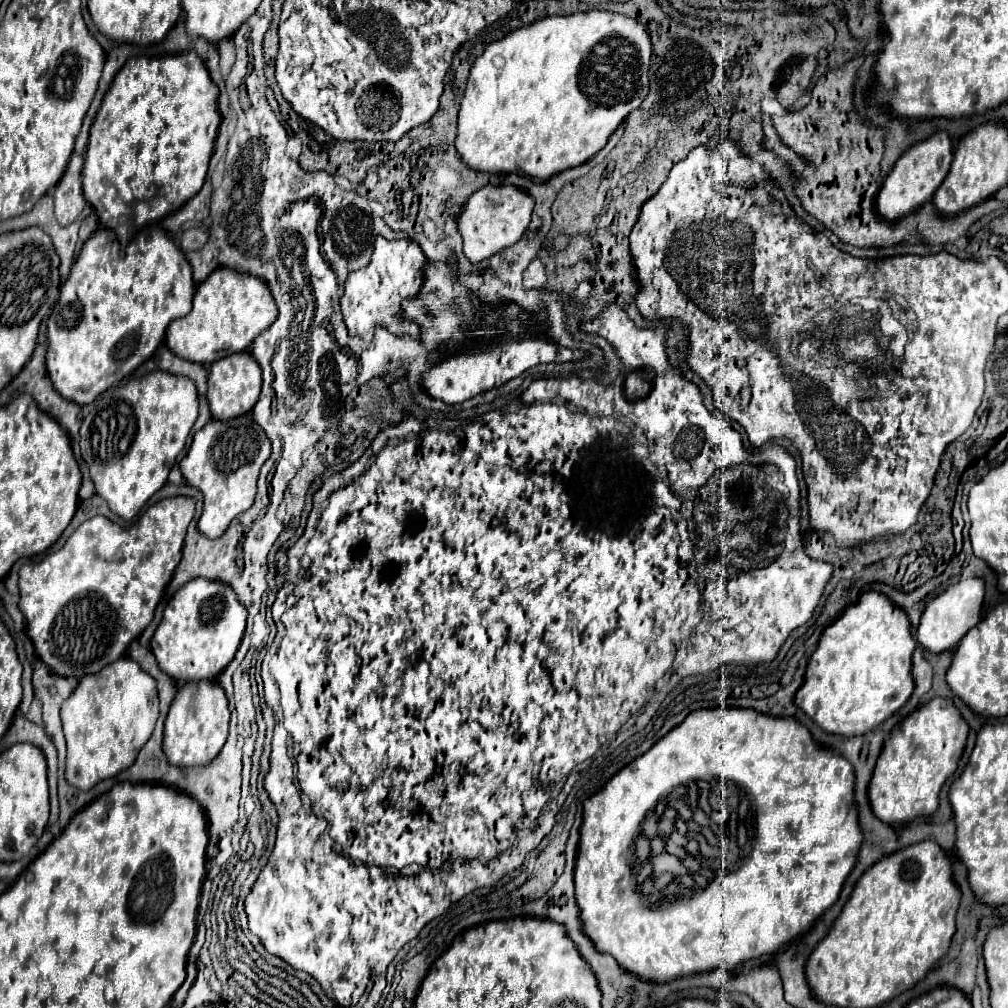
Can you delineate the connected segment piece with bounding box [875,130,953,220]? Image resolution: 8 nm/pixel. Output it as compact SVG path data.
M937 130L927 140L905 150L901 154L901 158L895 162L893 170L889 172L889 176L885 178L885 182L877 194L877 202L875 202L877 212L887 220L897 220L897 218L905 216L907 212L925 204L935 194L935 190L939 188L943 178L947 176L951 158L953 158L953 144L951 144L949 134L943 130Z

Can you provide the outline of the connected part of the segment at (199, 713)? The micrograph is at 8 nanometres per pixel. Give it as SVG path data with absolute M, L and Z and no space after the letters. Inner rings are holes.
M189 682L185 684L167 714L163 750L169 764L175 766L203 766L209 764L223 748L229 732L229 708L221 686L211 682Z

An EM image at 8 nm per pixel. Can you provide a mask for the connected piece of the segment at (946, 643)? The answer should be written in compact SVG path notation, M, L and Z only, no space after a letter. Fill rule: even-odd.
M967 578L953 586L949 586L945 592L941 592L937 598L933 598L923 616L921 624L917 628L917 640L919 644L929 652L945 652L959 644L959 640L975 626L979 624L983 616L983 596L985 596L985 580L983 578Z

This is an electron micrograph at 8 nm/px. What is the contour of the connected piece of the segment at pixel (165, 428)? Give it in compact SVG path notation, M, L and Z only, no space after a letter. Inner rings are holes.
M151 372L141 380L131 380L125 386L103 392L93 410L85 416L81 426L81 456L89 466L95 492L109 504L109 508L123 520L131 520L147 504L147 500L163 488L177 454L183 450L191 426L197 418L197 386L185 376L169 372Z

